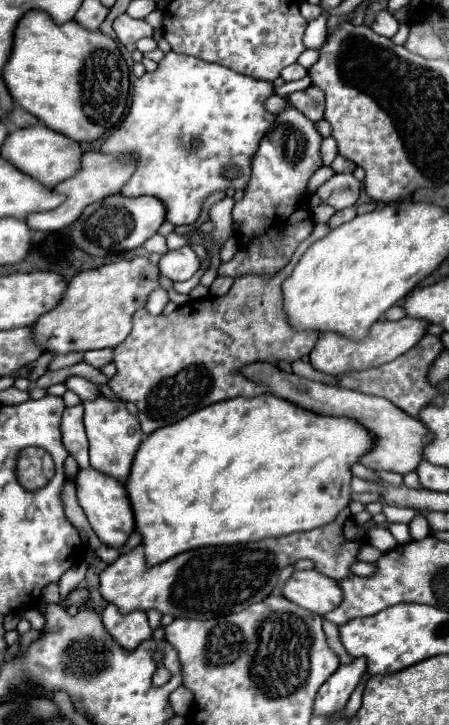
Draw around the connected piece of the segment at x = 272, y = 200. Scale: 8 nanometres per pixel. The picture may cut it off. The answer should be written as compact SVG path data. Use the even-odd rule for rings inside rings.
M290 103L282 113L276 113L276 121L268 135L262 137L254 157L252 175L244 197L235 202L232 218L240 223L238 241L240 249L232 261L218 267L218 275L240 277L244 273L274 275L280 271L296 251L296 247L312 233L315 221L306 202L298 198L306 189L310 175L322 167L320 159L322 135L316 125L296 111Z

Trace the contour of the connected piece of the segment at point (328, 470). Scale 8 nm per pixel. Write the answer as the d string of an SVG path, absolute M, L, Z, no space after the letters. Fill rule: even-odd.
M260 395L252 399L230 399L220 401L214 405L208 405L204 409L194 411L192 415L184 417L178 423L172 423L168 427L160 427L160 431L154 431L148 435L134 457L132 471L124 483L128 491L128 499L134 511L134 523L136 533L142 537L144 555L148 565L158 565L168 559L172 559L176 553L200 549L200 547L218 547L218 545L238 545L238 543L252 543L262 541L266 537L280 537L276 533L296 533L296 531L310 531L320 525L328 525L336 519L336 515L350 503L350 465L364 455L372 447L372 435L364 431L364 427L356 427L352 419L320 419L320 415L308 415L308 411L300 411L300 407L292 407L292 403L284 403L282 399L276 399L274 395Z

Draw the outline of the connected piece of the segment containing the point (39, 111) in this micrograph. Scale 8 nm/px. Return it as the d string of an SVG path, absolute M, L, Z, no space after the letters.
M36 9L24 13L16 23L12 51L2 69L2 77L16 105L38 117L46 127L74 141L96 141L106 131L114 129L124 115L130 87L126 61L122 59L112 37L102 31L84 29L74 19L64 25L56 25L48 13Z

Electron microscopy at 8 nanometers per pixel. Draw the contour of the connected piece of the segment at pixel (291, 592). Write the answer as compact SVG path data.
M294 571L282 587L282 595L318 615L326 615L340 605L342 591L334 579L318 571Z

